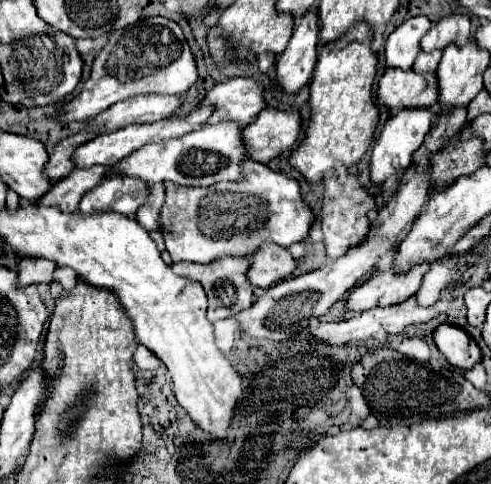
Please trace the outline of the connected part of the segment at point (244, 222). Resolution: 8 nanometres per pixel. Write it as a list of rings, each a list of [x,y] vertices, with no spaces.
[[[247,161],[243,163],[243,173],[247,173],[247,177],[239,183],[219,183],[219,185],[213,185],[213,187],[181,187],[181,185],[175,185],[175,183],[165,183],[165,191],[167,191],[167,199],[165,199],[165,205],[161,209],[161,233],[165,237],[165,245],[167,245],[167,251],[171,253],[171,259],[173,263],[177,261],[195,261],[195,263],[213,263],[215,259],[223,257],[223,255],[229,255],[229,257],[251,257],[255,251],[259,251],[259,247],[263,243],[277,243],[281,247],[291,247],[293,243],[297,241],[303,241],[309,231],[311,231],[311,225],[315,221],[315,213],[313,209],[309,207],[309,203],[303,199],[301,195],[301,187],[299,187],[299,181],[297,179],[291,179],[291,177],[285,177],[283,173],[277,173],[273,169],[269,169],[267,165],[263,163],[257,163],[257,161]]]

